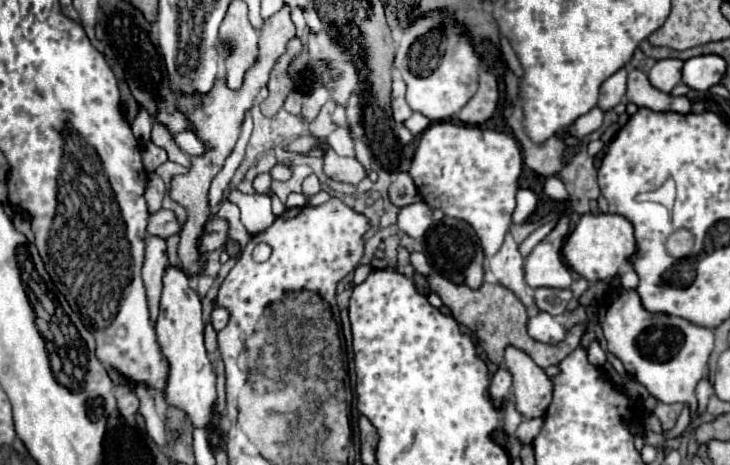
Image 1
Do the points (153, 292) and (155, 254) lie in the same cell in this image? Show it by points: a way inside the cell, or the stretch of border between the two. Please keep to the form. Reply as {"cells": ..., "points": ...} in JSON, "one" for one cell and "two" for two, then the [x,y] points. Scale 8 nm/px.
{"cells":"one","points":[[156,273]]}

